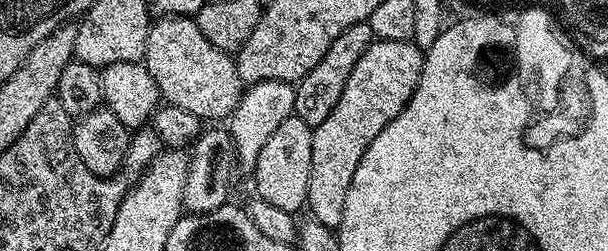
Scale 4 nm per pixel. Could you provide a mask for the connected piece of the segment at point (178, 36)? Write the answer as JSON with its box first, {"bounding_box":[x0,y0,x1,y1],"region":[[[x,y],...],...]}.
{"bounding_box":[143,16,243,122],"region":[[[163,16],[154,19],[149,26],[143,63],[151,78],[155,78],[155,86],[161,92],[164,103],[179,106],[179,110],[188,110],[203,122],[224,121],[241,101],[243,82],[239,78],[236,59],[230,53],[221,52],[211,46],[211,42],[203,38],[203,30],[199,30],[196,19],[187,16]]]}

